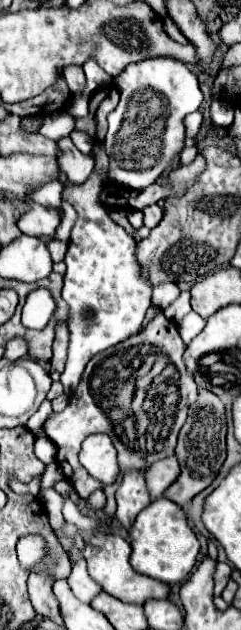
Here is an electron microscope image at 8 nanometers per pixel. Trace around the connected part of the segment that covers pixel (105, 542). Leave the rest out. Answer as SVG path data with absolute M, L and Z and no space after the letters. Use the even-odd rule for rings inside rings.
M98 533L94 535L86 549L84 549L84 559L88 561L88 573L90 577L108 593L114 595L116 599L124 601L124 603L136 603L136 605L144 605L148 599L168 599L170 595L170 585L160 583L152 577L140 575L132 569L130 565L130 545L126 539L122 539L120 535L104 535Z

